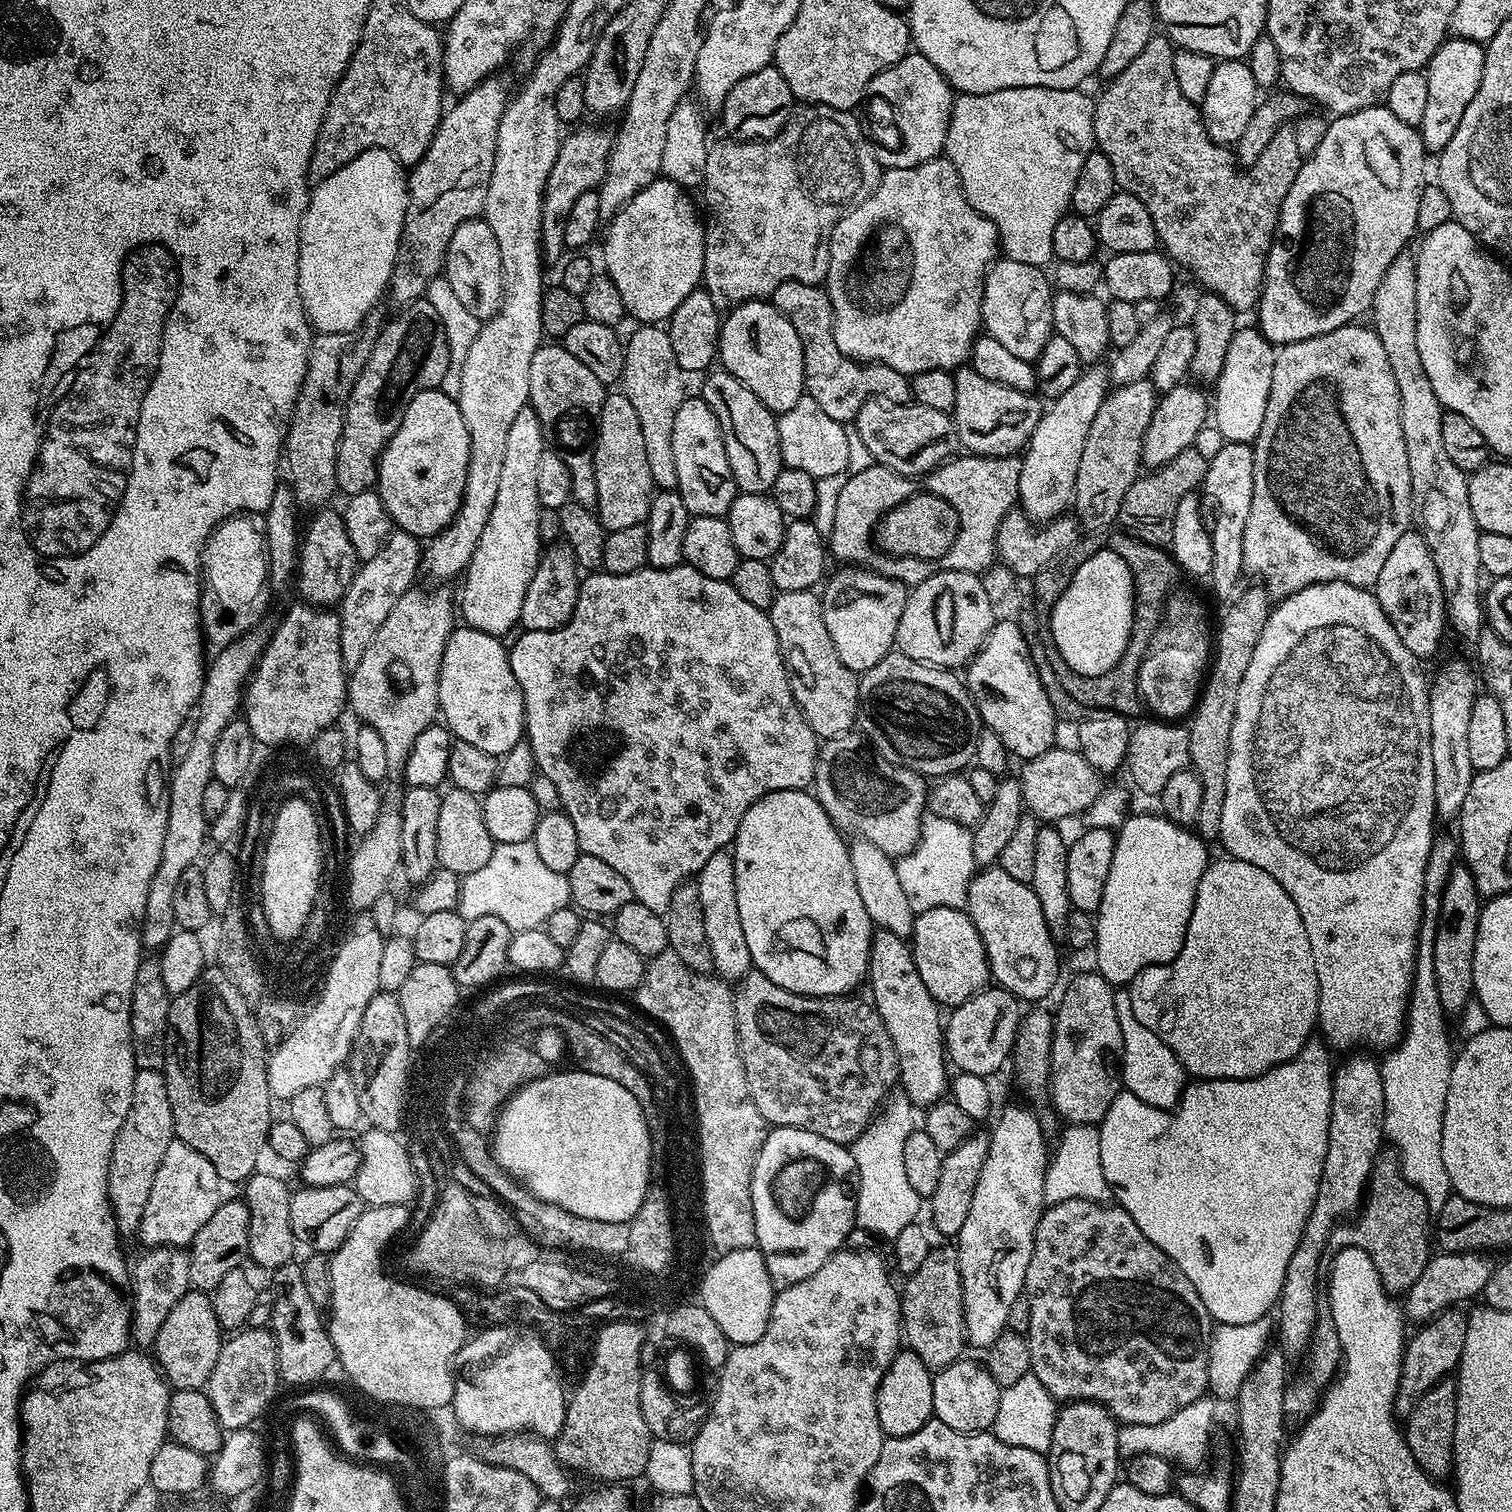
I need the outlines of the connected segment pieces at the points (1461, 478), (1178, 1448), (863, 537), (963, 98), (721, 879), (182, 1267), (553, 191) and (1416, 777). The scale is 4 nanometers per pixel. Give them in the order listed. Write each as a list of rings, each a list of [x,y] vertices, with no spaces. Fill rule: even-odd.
[[[1405,250],[1390,262],[1390,270],[1382,274],[1382,282],[1378,290],[1374,290],[1374,302],[1370,309],[1371,327],[1375,328],[1378,338],[1382,338],[1382,346],[1386,349],[1386,358],[1390,361],[1390,370],[1394,374],[1394,382],[1398,382],[1398,398],[1400,399],[1400,417],[1402,418],[1402,438],[1406,438],[1406,458],[1410,462],[1410,486],[1412,487],[1412,518],[1415,531],[1430,546],[1430,558],[1434,558],[1434,566],[1438,570],[1438,578],[1444,591],[1446,624],[1464,640],[1479,640],[1482,625],[1486,617],[1482,607],[1482,588],[1480,592],[1480,576],[1482,569],[1478,562],[1478,538],[1480,527],[1474,522],[1474,510],[1470,510],[1470,494],[1468,493],[1468,476],[1446,454],[1442,442],[1442,418],[1446,411],[1440,403],[1438,394],[1434,394],[1434,386],[1430,386],[1430,378],[1426,378],[1426,369],[1422,367],[1422,354],[1418,354],[1418,278],[1416,277],[1416,258],[1411,251]]]
[[[1201,1398],[1190,1406],[1178,1410],[1178,1414],[1166,1418],[1166,1422],[1158,1422],[1154,1426],[1120,1424],[1118,1427],[1118,1446],[1120,1447],[1121,1457],[1127,1458],[1129,1456],[1137,1456],[1138,1454],[1156,1454],[1167,1460],[1178,1462],[1178,1464],[1180,1460],[1180,1464],[1184,1467],[1184,1470],[1202,1467],[1204,1459],[1208,1456],[1208,1439],[1212,1436],[1212,1423],[1216,1420],[1216,1407],[1218,1407],[1218,1404],[1215,1399]]]
[[[872,463],[866,470],[858,470],[851,473],[845,479],[842,486],[842,495],[838,498],[838,511],[834,514],[834,526],[826,533],[826,548],[837,561],[851,562],[856,566],[864,566],[873,559],[874,534],[868,531],[876,531],[880,520],[892,508],[899,506],[896,503],[896,496],[903,496],[904,499],[912,497],[913,493],[908,491],[908,484],[913,481],[913,477],[903,476],[886,466]],[[844,540],[860,540],[860,544],[871,547],[865,552],[844,552]]]
[[[1007,88],[1006,90],[994,90],[990,94],[960,94],[952,102],[952,113],[948,123],[943,155],[954,166],[954,170],[958,170],[958,178],[962,182],[962,190],[970,206],[974,206],[978,214],[994,222],[1000,235],[1000,248],[1003,255],[1009,260],[1021,260],[1035,268],[1047,265],[1047,260],[1053,259],[1054,226],[1058,226],[1060,219],[1071,209],[1074,182],[1078,178],[1078,170],[1082,170],[1082,164],[1072,164],[1072,160],[1076,160],[1076,116],[1072,116],[1074,91],[1075,88]]]
[[[721,850],[710,854],[710,862],[702,866],[695,877],[698,898],[702,898],[706,918],[706,942],[710,942],[713,969],[725,981],[736,982],[740,977],[753,971],[750,946],[746,946],[746,933],[742,930],[742,918],[738,918],[738,894],[734,882],[732,852]]]
[[[150,1248],[130,1272],[130,1307],[132,1326],[130,1340],[137,1349],[148,1350],[162,1330],[162,1322],[174,1306],[190,1291],[188,1282],[188,1253],[182,1248]]]
[[[580,128],[563,137],[558,150],[558,158],[554,158],[554,170],[550,170],[550,178],[546,182],[544,201],[542,202],[542,232],[540,247],[545,261],[559,261],[565,255],[562,230],[566,230],[566,217],[580,195],[599,189],[608,169],[608,156],[612,153],[613,133],[604,128]]]
[[[1335,580],[1335,581],[1334,581],[1334,582],[1326,582],[1326,583],[1325,583],[1325,584],[1311,584],[1311,585],[1310,585],[1310,586],[1306,586],[1306,587],[1305,587],[1305,588],[1303,588],[1303,589],[1302,589],[1302,590],[1298,590],[1298,591],[1297,591],[1297,592],[1295,592],[1295,593],[1294,593],[1294,594],[1290,594],[1290,595],[1289,595],[1289,596],[1286,596],[1286,597],[1283,597],[1283,599],[1281,599],[1281,600],[1280,600],[1280,601],[1279,601],[1279,603],[1277,603],[1277,604],[1280,604],[1280,605],[1278,605],[1278,606],[1277,606],[1277,608],[1276,608],[1276,605],[1275,605],[1275,607],[1273,607],[1273,608],[1272,608],[1272,609],[1271,609],[1271,611],[1269,611],[1269,614],[1268,614],[1268,621],[1267,621],[1267,622],[1266,622],[1266,626],[1265,626],[1265,627],[1264,627],[1264,629],[1263,629],[1263,630],[1262,630],[1262,638],[1258,638],[1258,646],[1254,646],[1254,658],[1250,658],[1250,666],[1246,666],[1246,674],[1245,674],[1245,676],[1243,676],[1243,678],[1242,678],[1242,686],[1238,686],[1238,706],[1237,706],[1237,707],[1236,707],[1236,713],[1235,713],[1235,714],[1234,714],[1234,726],[1233,726],[1233,727],[1232,727],[1232,729],[1231,729],[1231,730],[1230,730],[1230,750],[1229,750],[1229,751],[1228,751],[1228,765],[1227,765],[1227,766],[1226,766],[1226,802],[1222,802],[1222,826],[1221,826],[1221,827],[1220,827],[1220,835],[1219,835],[1219,837],[1218,837],[1218,840],[1219,840],[1219,843],[1221,843],[1221,842],[1222,842],[1222,843],[1224,843],[1224,848],[1225,848],[1225,850],[1226,850],[1226,851],[1228,851],[1228,852],[1225,852],[1225,853],[1227,853],[1227,855],[1228,855],[1228,856],[1229,856],[1229,857],[1232,857],[1232,858],[1235,858],[1235,859],[1237,859],[1237,860],[1241,860],[1241,861],[1242,861],[1242,862],[1250,862],[1250,866],[1258,866],[1258,870],[1266,870],[1266,874],[1270,874],[1270,878],[1274,878],[1274,882],[1278,882],[1278,886],[1282,886],[1282,890],[1286,890],[1286,891],[1287,891],[1287,892],[1288,892],[1288,893],[1289,893],[1289,894],[1290,894],[1290,898],[1294,898],[1294,906],[1298,906],[1298,914],[1302,914],[1302,926],[1306,926],[1306,934],[1307,934],[1307,935],[1308,935],[1308,937],[1309,937],[1309,938],[1310,938],[1310,950],[1314,950],[1314,966],[1315,966],[1315,967],[1316,967],[1316,969],[1317,969],[1317,970],[1318,970],[1318,994],[1319,994],[1319,995],[1320,995],[1320,1001],[1319,1001],[1319,1002],[1318,1002],[1318,1014],[1317,1014],[1317,1015],[1316,1015],[1316,1019],[1317,1019],[1317,1021],[1318,1021],[1318,1032],[1319,1032],[1319,1035],[1320,1035],[1320,1036],[1321,1036],[1321,1037],[1323,1037],[1323,1039],[1324,1039],[1324,1040],[1325,1040],[1325,1041],[1327,1041],[1327,1043],[1328,1043],[1328,1044],[1329,1044],[1329,1045],[1331,1045],[1331,1047],[1332,1047],[1332,1048],[1333,1048],[1333,1049],[1336,1049],[1336,1048],[1352,1048],[1352,1049],[1348,1049],[1348,1050],[1356,1050],[1356,1049],[1359,1049],[1359,1048],[1356,1048],[1356,1047],[1358,1047],[1358,1046],[1359,1046],[1359,1044],[1361,1044],[1361,1046],[1362,1046],[1362,1047],[1364,1047],[1364,1048],[1361,1048],[1361,1049],[1364,1049],[1364,1050],[1372,1050],[1372,1049],[1368,1049],[1368,1048],[1384,1048],[1384,1049],[1383,1049],[1383,1050],[1391,1050],[1391,1049],[1393,1049],[1393,1048],[1395,1048],[1395,1047],[1396,1047],[1396,1045],[1397,1045],[1397,1044],[1399,1044],[1399,1043],[1400,1043],[1400,1041],[1401,1041],[1401,1039],[1402,1039],[1402,1037],[1403,1037],[1403,1035],[1404,1035],[1404,1025],[1405,1025],[1405,1023],[1406,1023],[1406,1021],[1407,1021],[1407,1018],[1408,1018],[1408,996],[1409,996],[1409,994],[1410,994],[1410,993],[1411,993],[1411,992],[1412,992],[1412,975],[1413,975],[1413,974],[1414,974],[1414,970],[1415,970],[1415,969],[1416,969],[1416,941],[1417,941],[1417,939],[1418,939],[1418,937],[1419,937],[1419,935],[1420,935],[1420,917],[1421,917],[1421,915],[1422,915],[1422,901],[1423,901],[1423,898],[1424,898],[1424,871],[1425,871],[1425,870],[1427,870],[1427,869],[1428,869],[1428,855],[1429,855],[1429,854],[1430,854],[1430,850],[1431,850],[1431,849],[1432,849],[1432,844],[1433,844],[1433,841],[1434,841],[1434,833],[1433,833],[1433,834],[1432,834],[1432,823],[1434,823],[1434,822],[1435,822],[1435,823],[1437,823],[1437,820],[1438,820],[1438,817],[1437,817],[1437,813],[1436,813],[1436,808],[1435,808],[1435,798],[1434,798],[1434,763],[1433,763],[1433,759],[1432,759],[1432,758],[1431,758],[1431,746],[1430,746],[1430,706],[1429,706],[1429,705],[1428,705],[1428,690],[1429,690],[1429,687],[1430,687],[1430,684],[1429,684],[1429,681],[1428,681],[1428,680],[1427,680],[1427,679],[1426,679],[1426,676],[1425,676],[1425,680],[1424,680],[1424,672],[1423,672],[1423,670],[1422,670],[1422,669],[1420,669],[1420,664],[1421,664],[1421,661],[1420,661],[1420,660],[1419,660],[1419,659],[1418,659],[1418,657],[1417,657],[1417,656],[1415,656],[1415,655],[1414,655],[1414,654],[1410,654],[1410,650],[1406,650],[1406,645],[1405,645],[1405,644],[1404,644],[1404,643],[1402,643],[1402,638],[1398,638],[1398,630],[1394,630],[1394,626],[1393,626],[1393,625],[1392,625],[1392,623],[1391,623],[1391,622],[1390,622],[1390,618],[1386,618],[1386,614],[1385,614],[1385,613],[1384,613],[1384,611],[1383,611],[1383,610],[1382,610],[1382,606],[1381,606],[1381,605],[1380,605],[1380,604],[1379,604],[1379,602],[1377,602],[1377,601],[1376,601],[1376,594],[1375,594],[1375,591],[1372,591],[1372,590],[1369,590],[1369,589],[1366,589],[1366,588],[1359,588],[1359,587],[1358,587],[1358,586],[1350,586],[1350,585],[1349,585],[1349,584],[1347,584],[1347,582],[1345,582],[1345,580]]]

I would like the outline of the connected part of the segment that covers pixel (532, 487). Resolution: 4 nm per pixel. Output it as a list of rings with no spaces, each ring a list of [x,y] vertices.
[[[530,406],[518,410],[514,423],[510,426],[510,434],[506,437],[506,459],[502,465],[502,479],[498,485],[498,495],[494,497],[494,510],[490,510],[490,518],[486,522],[486,530],[482,530],[482,538],[478,538],[478,546],[470,558],[468,567],[463,573],[464,589],[458,592],[458,612],[464,615],[463,623],[474,630],[482,630],[497,638],[516,628],[520,623],[522,602],[526,597],[527,587],[540,562],[542,541],[538,534],[538,514],[541,506],[538,502],[538,461],[546,451],[542,426],[538,422],[538,414]]]

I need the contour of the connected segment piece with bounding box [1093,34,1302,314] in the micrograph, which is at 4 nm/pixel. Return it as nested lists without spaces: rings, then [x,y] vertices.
[[[1154,34],[1150,42],[1146,42],[1146,50],[1142,50],[1126,70],[1105,83],[1108,85],[1104,93],[1094,100],[1095,147],[1110,158],[1117,189],[1129,192],[1146,206],[1150,222],[1154,222],[1159,247],[1179,267],[1181,264],[1184,268],[1192,268],[1193,274],[1208,287],[1205,289],[1211,295],[1222,297],[1234,311],[1244,314],[1259,305],[1268,251],[1276,236],[1282,202],[1286,194],[1290,194],[1294,178],[1298,178],[1302,157],[1298,154],[1294,130],[1285,126],[1270,138],[1267,152],[1260,155],[1256,164],[1247,170],[1238,170],[1233,149],[1211,140],[1199,107],[1178,90],[1174,78],[1175,57],[1172,41],[1163,34]]]

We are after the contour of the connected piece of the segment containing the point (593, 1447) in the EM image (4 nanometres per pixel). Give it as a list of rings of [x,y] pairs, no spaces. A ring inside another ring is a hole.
[[[628,1325],[608,1328],[608,1331],[600,1336],[595,1367],[592,1368],[580,1395],[575,1395],[574,1401],[569,1402],[564,1415],[567,1428],[554,1440],[557,1460],[573,1473],[585,1472],[596,1480],[608,1480],[604,1482],[620,1482],[616,1480],[632,1480],[635,1476],[644,1476],[646,1462],[650,1458],[650,1446],[654,1439],[646,1426],[646,1418],[642,1418],[642,1405],[638,1402],[638,1386],[642,1375],[639,1350],[645,1339],[646,1332],[643,1327],[633,1328]]]

